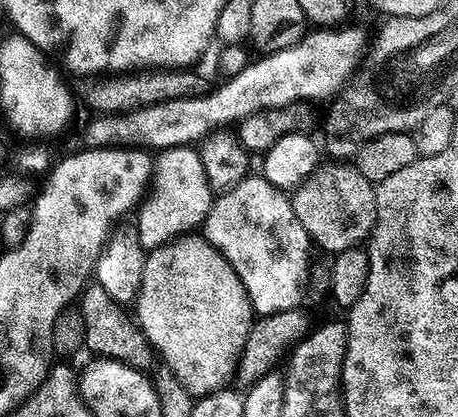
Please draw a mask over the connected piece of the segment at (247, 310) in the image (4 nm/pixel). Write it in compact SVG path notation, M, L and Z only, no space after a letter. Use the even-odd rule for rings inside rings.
M196 232L186 233L163 243L158 249L146 252L136 307L135 320L142 335L149 340L160 360L161 357L165 360L164 368L183 383L190 397L206 397L209 393L226 388L234 380L245 337L253 325L255 314L239 275L204 236Z

